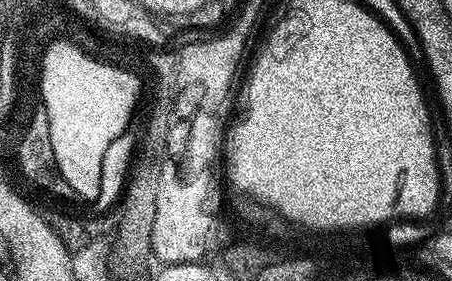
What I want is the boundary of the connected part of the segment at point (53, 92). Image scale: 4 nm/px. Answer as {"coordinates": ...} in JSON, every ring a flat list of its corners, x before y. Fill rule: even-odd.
{"coordinates":[[49,52,46,62,46,104,52,110,54,124,54,149,60,150,60,174,68,186,72,186,77,199,93,202,97,198,99,184,99,166,108,146,116,138,131,127,130,115,138,104,140,88,135,79,119,74,111,68,101,68,101,65,78,57,77,53]]}

